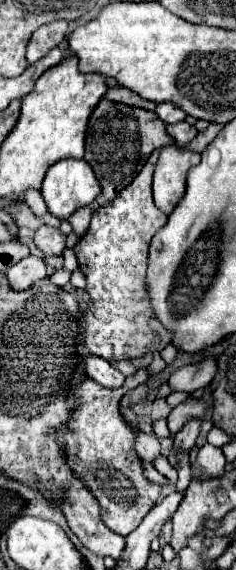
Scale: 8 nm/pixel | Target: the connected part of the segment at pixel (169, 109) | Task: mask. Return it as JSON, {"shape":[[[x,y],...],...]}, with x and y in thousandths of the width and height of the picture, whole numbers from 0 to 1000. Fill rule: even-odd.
{"shape":[[[669,181],[661,184],[661,202],[695,212],[695,216],[754,216],[788,209],[788,198],[746,188],[737,181]]]}

